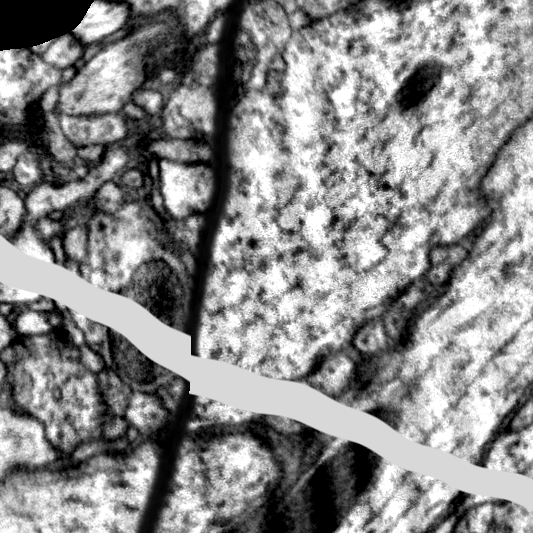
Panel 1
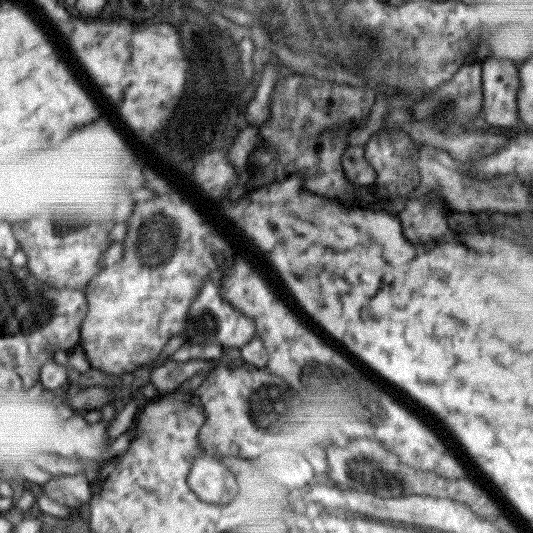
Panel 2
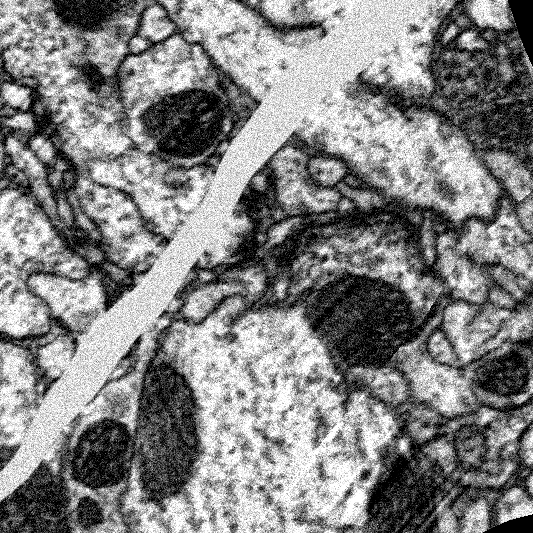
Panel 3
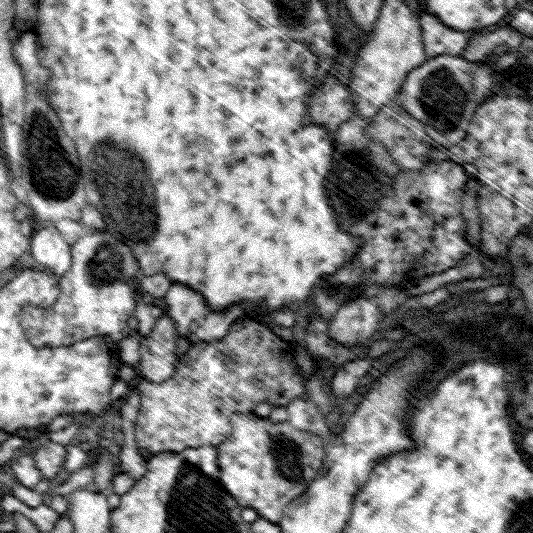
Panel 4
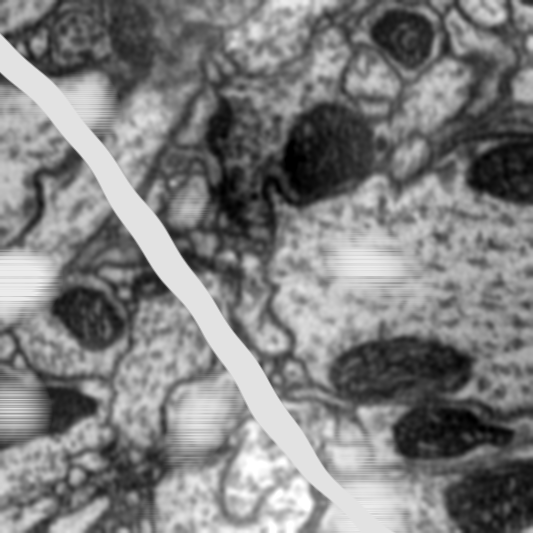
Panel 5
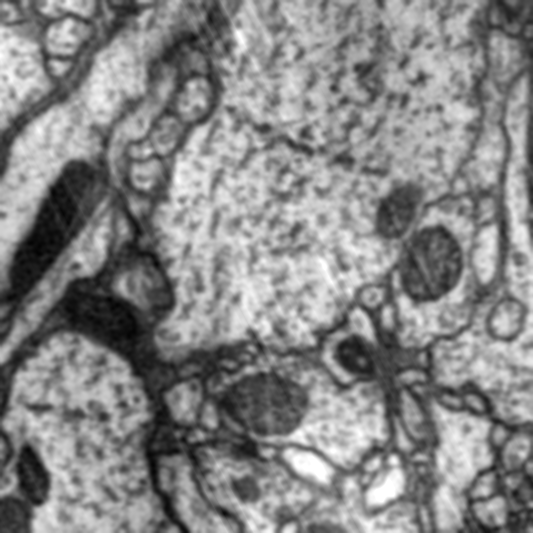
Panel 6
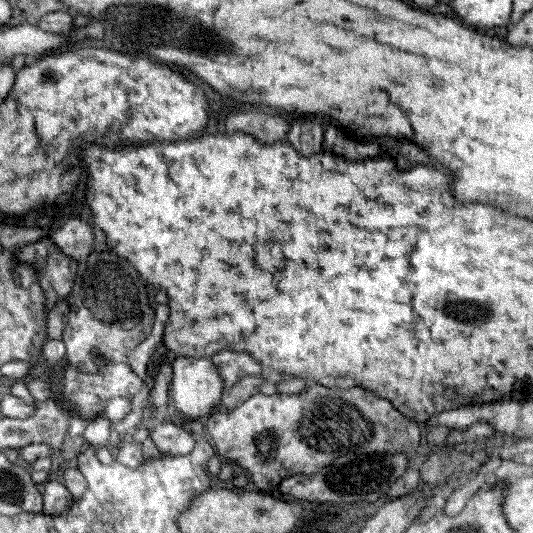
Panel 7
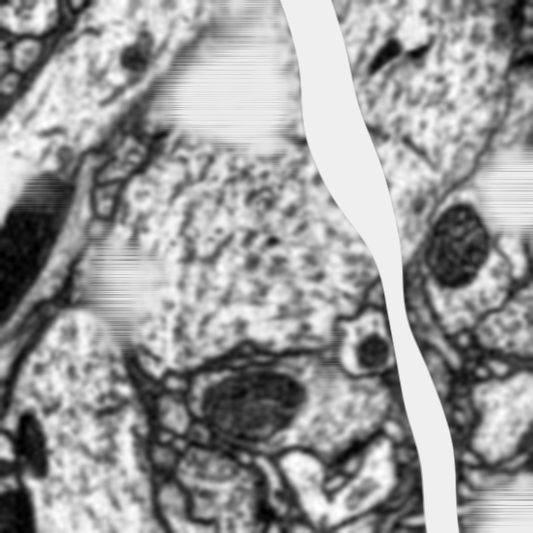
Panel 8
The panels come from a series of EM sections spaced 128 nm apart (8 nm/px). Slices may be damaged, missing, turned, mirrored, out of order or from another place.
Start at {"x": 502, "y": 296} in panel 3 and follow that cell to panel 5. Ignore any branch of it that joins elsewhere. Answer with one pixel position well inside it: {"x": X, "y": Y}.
{"x": 409, "y": 37}

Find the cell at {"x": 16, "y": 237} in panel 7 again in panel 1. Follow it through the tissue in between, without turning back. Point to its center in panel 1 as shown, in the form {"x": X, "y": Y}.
{"x": 114, "y": 428}

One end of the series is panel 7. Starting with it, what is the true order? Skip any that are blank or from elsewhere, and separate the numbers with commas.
7, 1, 8, 6, 2, 4, 5, 3

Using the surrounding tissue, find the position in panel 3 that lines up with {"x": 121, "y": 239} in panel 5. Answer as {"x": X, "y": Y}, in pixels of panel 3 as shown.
{"x": 297, "y": 157}

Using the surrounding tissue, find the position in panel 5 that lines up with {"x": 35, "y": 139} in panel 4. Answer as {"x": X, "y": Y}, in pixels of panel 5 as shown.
{"x": 470, "y": 439}

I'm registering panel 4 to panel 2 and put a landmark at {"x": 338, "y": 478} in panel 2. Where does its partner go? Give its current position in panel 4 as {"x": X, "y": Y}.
{"x": 39, "y": 199}

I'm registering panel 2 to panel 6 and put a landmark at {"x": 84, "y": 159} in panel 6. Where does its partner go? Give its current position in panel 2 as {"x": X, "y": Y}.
{"x": 374, "y": 104}

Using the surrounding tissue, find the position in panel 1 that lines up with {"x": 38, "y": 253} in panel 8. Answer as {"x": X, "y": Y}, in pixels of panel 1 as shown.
{"x": 335, "y": 455}

